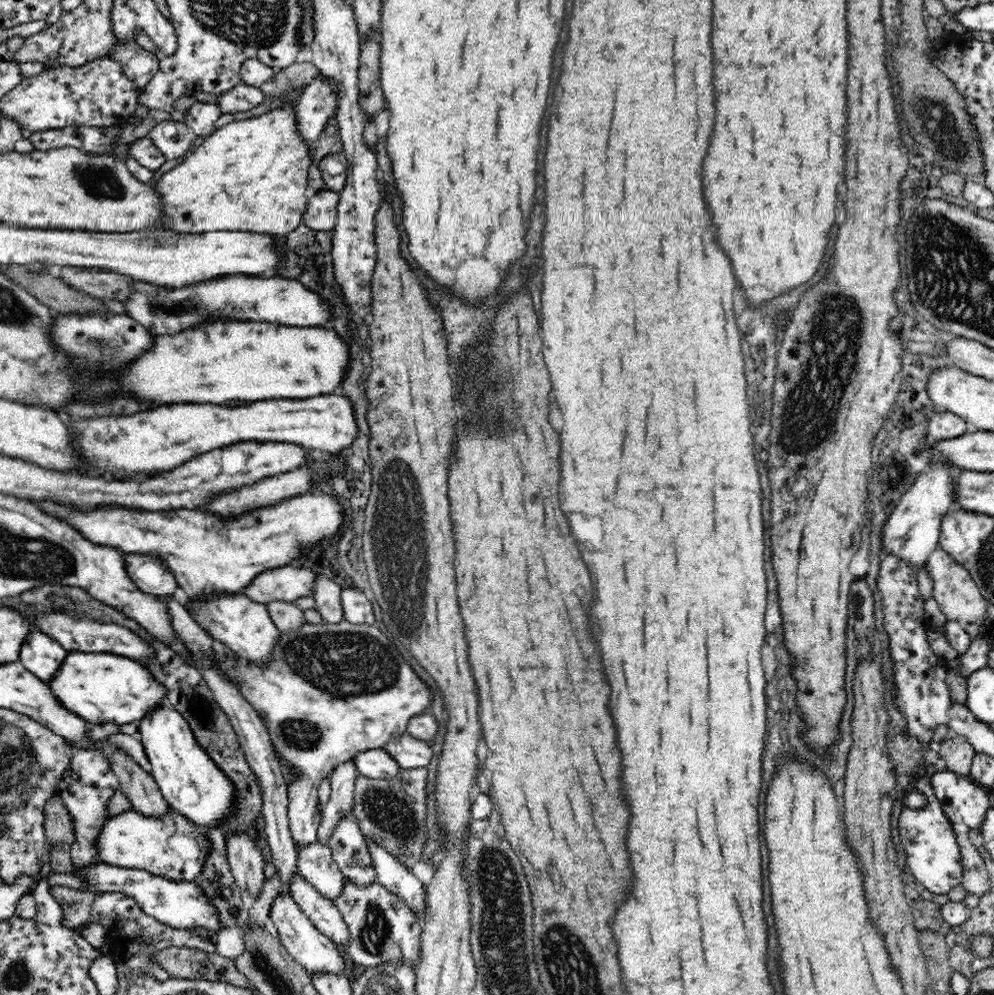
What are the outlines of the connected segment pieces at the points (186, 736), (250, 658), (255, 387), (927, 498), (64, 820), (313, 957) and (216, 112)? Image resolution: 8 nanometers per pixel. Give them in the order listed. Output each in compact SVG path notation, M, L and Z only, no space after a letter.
M156 708L138 724L138 737L152 765L151 776L158 784L163 798L179 816L184 816L198 827L217 829L230 823L239 814L237 786L210 760L209 753L197 743L193 729L176 709Z
M242 592L232 595L212 594L210 600L202 600L198 608L195 608L196 605L188 602L185 607L193 619L216 641L229 645L238 657L259 668L268 668L272 664L273 652L280 636L278 627L273 623L264 604L250 600Z
M214 322L214 324L204 324L204 326L214 326L214 328L202 328L202 332L181 332L182 336L166 336L166 340L158 340L158 352L154 356L146 356L130 376L126 376L126 384L134 388L134 392L142 392L142 396L158 396L158 400L170 400L170 404L178 402L196 402L196 404L222 404L230 400L278 400L278 398L310 398L310 396L320 396L320 394L332 394L334 388L342 382L344 374L350 370L348 368L348 358L350 350L348 344L334 332L334 330L324 330L324 328L278 328L278 324L234 324L234 322Z
M930 463L917 474L914 484L900 498L896 508L888 516L884 526L884 548L894 554L899 562L904 562L913 570L920 572L925 568L928 557L938 548L942 516L952 510L953 486L951 478L959 473L945 464Z
M58 795L51 797L44 804L44 829L46 836L46 844L64 844L71 846L74 837L72 837L72 819L68 815L66 807L63 806L63 801Z
M280 891L280 894L274 898L270 909L270 918L274 922L279 939L287 948L291 957L296 963L302 965L310 974L334 974L343 975L344 958L338 953L336 943L323 935L310 922L310 919L303 913L303 910L296 905L291 898L291 894Z
M196 101L187 113L178 115L178 118L197 136L208 136L217 129L215 124L222 114L218 104Z

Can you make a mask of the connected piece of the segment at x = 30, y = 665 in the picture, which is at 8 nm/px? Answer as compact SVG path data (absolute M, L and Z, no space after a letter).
M41 630L32 632L21 648L20 662L40 678L50 680L66 658L66 650Z

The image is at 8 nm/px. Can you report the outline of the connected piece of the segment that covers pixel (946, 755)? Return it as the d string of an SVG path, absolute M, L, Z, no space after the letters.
M949 736L940 746L941 766L958 775L968 775L976 752L961 737Z

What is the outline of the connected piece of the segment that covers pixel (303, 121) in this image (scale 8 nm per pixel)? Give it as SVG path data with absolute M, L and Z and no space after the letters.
M318 75L300 92L296 108L296 126L308 147L314 154L316 142L324 134L329 118L337 114L336 83L324 75Z

